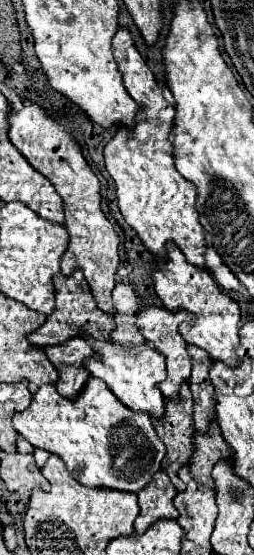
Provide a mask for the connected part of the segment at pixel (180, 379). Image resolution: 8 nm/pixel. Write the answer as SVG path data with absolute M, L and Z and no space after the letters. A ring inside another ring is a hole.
M146 307L146 309L140 311L140 317L138 317L138 325L140 325L140 331L142 331L142 335L146 337L146 341L150 341L152 347L156 347L158 353L164 355L164 359L166 359L168 377L166 377L166 381L162 383L160 391L162 391L164 399L168 399L168 401L178 401L180 385L182 385L182 383L188 383L188 379L190 379L192 361L190 361L190 355L188 355L188 351L186 351L186 341L184 341L184 339L180 337L180 333L178 333L180 323L184 323L184 321L190 321L190 323L192 323L192 321L196 321L196 319L192 317L192 313L186 313L186 311L182 311L182 313L180 313L180 311L172 313L172 311L162 309L162 307Z

